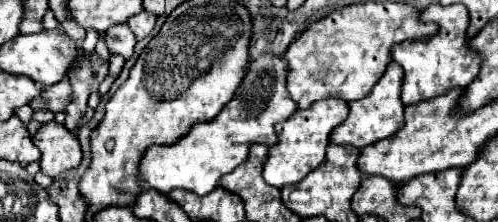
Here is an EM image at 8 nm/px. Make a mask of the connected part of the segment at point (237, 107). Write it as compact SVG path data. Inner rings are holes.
M265 54L249 64L249 70L235 94L215 120L195 124L189 134L169 146L149 146L139 162L139 176L149 186L167 196L175 188L205 196L215 190L221 176L229 174L235 166L245 162L251 144L273 146L277 142L275 124L285 122L295 112L295 102L285 90L287 62L281 56Z

